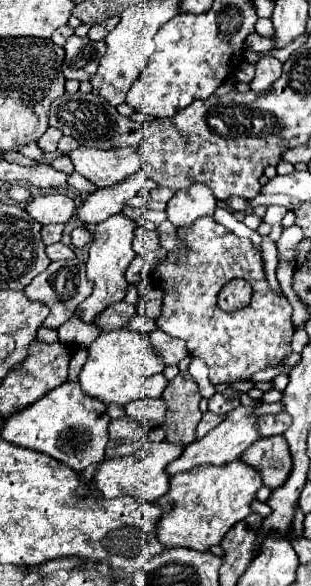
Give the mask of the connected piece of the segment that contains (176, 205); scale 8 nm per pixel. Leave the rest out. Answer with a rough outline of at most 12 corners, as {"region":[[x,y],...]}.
{"region":[[205,184],[175,192],[167,216],[177,228],[213,216],[217,200]]}

